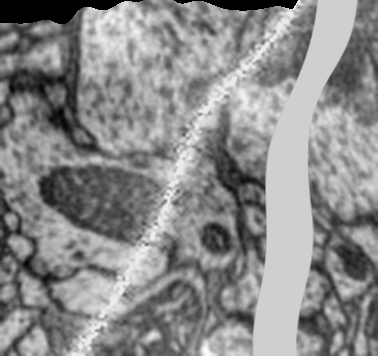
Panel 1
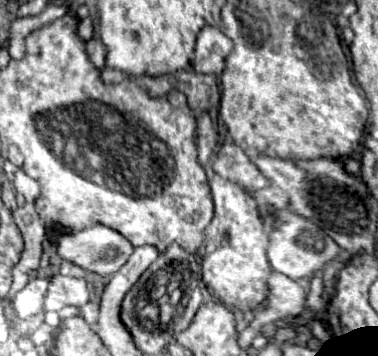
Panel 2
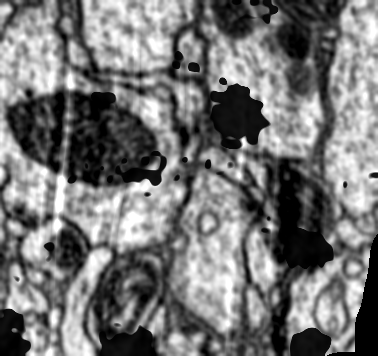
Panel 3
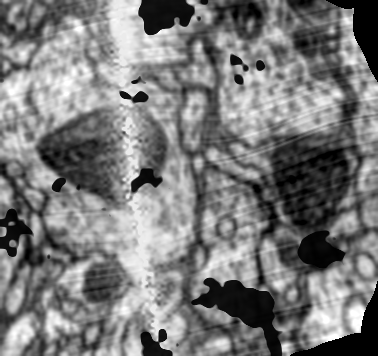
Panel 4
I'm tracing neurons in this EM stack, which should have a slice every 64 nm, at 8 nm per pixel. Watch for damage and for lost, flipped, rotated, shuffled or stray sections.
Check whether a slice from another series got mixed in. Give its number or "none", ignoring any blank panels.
none

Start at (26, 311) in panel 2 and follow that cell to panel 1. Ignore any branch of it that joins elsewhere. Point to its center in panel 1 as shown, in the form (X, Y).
(19, 321)

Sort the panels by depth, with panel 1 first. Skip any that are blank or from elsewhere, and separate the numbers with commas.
1, 2, 3, 4

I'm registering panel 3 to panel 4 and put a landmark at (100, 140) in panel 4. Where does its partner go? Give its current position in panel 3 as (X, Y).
(71, 121)

